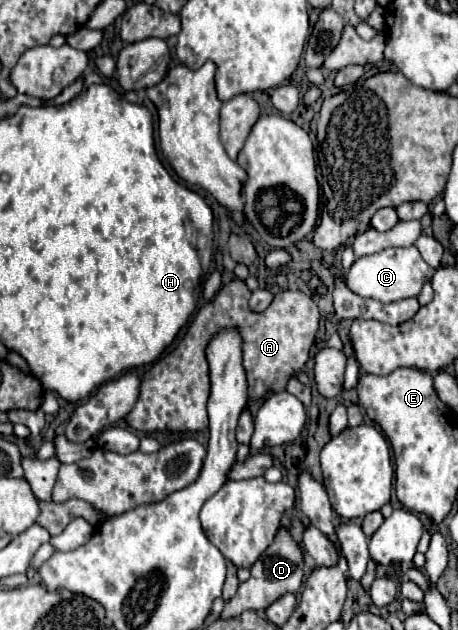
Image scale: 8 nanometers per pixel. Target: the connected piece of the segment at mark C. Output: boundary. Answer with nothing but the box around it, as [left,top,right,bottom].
[345,246,435,302]

